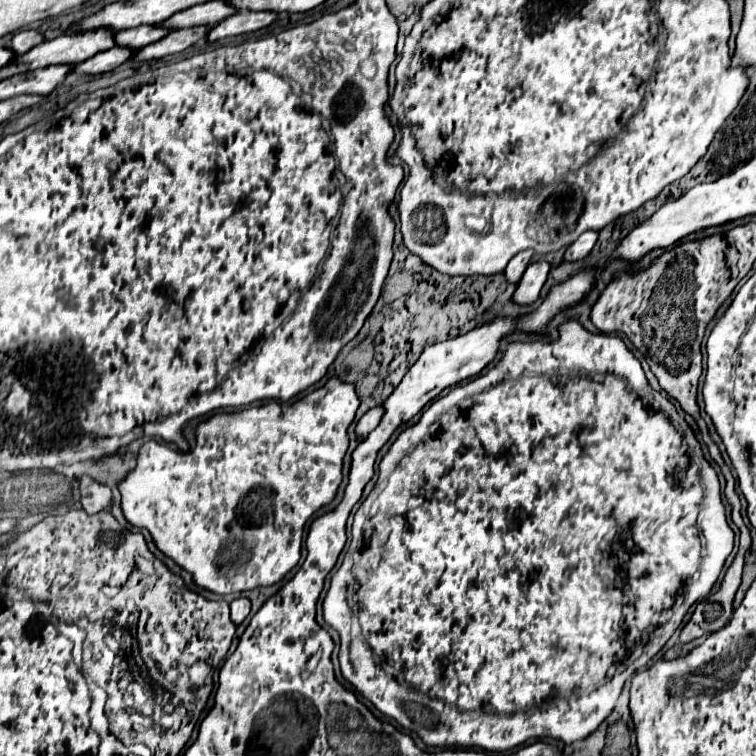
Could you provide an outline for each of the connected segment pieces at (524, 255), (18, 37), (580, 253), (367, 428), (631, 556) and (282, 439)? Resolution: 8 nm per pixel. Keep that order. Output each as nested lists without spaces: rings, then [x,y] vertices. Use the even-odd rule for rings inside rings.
[[[528,249],[528,251],[518,253],[518,255],[508,263],[508,267],[506,267],[504,275],[506,275],[506,279],[508,279],[510,283],[518,283],[518,281],[520,281],[520,277],[522,277],[524,269],[528,267],[528,263],[530,263],[532,255],[534,255],[534,253],[532,253],[532,249]]]
[[[18,31],[14,37],[12,37],[12,41],[10,41],[10,51],[14,51],[16,55],[20,55],[20,53],[26,53],[28,49],[32,49],[34,45],[38,45],[38,43],[42,43],[44,39],[42,39],[42,35],[38,33],[38,31]]]
[[[592,231],[582,233],[572,245],[568,245],[568,249],[566,249],[566,253],[564,253],[564,261],[578,261],[578,259],[584,259],[584,257],[592,251],[596,239],[598,239],[598,233],[592,233]]]
[[[374,407],[374,409],[370,409],[370,411],[356,423],[356,435],[366,437],[372,429],[376,429],[378,423],[380,423],[380,419],[382,419],[382,413],[384,413],[382,407]]]
[[[564,321],[558,327],[558,339],[538,339],[538,341],[512,341],[508,343],[506,351],[502,353],[502,359],[486,373],[478,375],[474,381],[468,385],[454,387],[448,395],[440,397],[436,403],[432,403],[420,417],[418,423],[406,427],[398,435],[398,439],[392,443],[390,449],[379,464],[379,477],[372,489],[376,489],[378,496],[372,503],[372,509],[366,517],[366,523],[362,527],[362,535],[352,541],[344,563],[336,575],[332,575],[330,581],[330,591],[326,595],[322,607],[324,621],[340,633],[340,671],[342,677],[356,687],[356,691],[362,693],[364,699],[368,699],[382,715],[394,719],[400,727],[406,731],[416,733],[426,745],[432,747],[480,747],[486,751],[510,751],[528,739],[544,739],[544,737],[554,737],[566,745],[572,745],[576,741],[586,739],[590,733],[594,733],[600,723],[612,713],[616,707],[616,701],[620,697],[620,691],[632,673],[636,673],[644,661],[652,659],[672,637],[672,633],[680,627],[684,615],[696,601],[688,601],[686,597],[706,597],[708,591],[712,589],[714,581],[718,579],[728,555],[732,553],[734,547],[734,532],[729,527],[726,520],[726,510],[721,498],[721,486],[716,471],[712,465],[704,459],[702,447],[688,423],[684,423],[684,417],[678,415],[676,407],[672,401],[658,401],[658,393],[648,385],[648,379],[644,375],[644,369],[640,361],[634,357],[634,353],[626,347],[626,343],[618,335],[604,335],[604,333],[590,333],[584,329],[578,321]],[[460,709],[482,709],[482,713],[462,713]]]
[[[330,377],[328,383],[312,393],[308,393],[302,399],[296,399],[294,403],[276,403],[270,401],[262,407],[252,407],[240,413],[222,413],[222,415],[214,415],[212,419],[204,421],[198,425],[196,429],[196,447],[190,449],[188,453],[180,453],[180,451],[172,451],[166,445],[160,445],[156,441],[148,441],[142,445],[140,453],[138,453],[138,465],[132,473],[128,473],[128,477],[124,481],[120,481],[120,493],[122,493],[122,511],[128,519],[128,523],[136,525],[136,527],[146,527],[154,541],[156,547],[172,557],[180,567],[184,567],[186,571],[192,573],[194,581],[198,587],[210,589],[214,593],[226,595],[226,593],[234,593],[234,591],[250,591],[254,587],[260,585],[274,585],[278,583],[298,561],[300,561],[300,549],[302,549],[302,529],[304,523],[326,503],[330,503],[336,495],[336,489],[342,481],[342,457],[348,449],[348,427],[354,421],[356,409],[360,405],[360,399],[354,391],[354,385],[350,383],[342,383],[336,377]]]

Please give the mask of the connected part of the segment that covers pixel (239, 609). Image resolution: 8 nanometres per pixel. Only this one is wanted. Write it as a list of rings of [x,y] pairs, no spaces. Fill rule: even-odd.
[[[246,597],[234,599],[234,601],[230,603],[230,611],[232,611],[232,621],[234,621],[236,625],[240,625],[240,623],[248,617],[248,613],[250,613],[250,599],[246,599]]]

